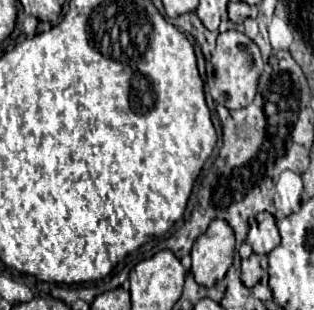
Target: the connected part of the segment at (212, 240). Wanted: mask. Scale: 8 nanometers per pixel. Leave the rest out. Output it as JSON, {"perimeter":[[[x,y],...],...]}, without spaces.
{"perimeter":[[[213,221],[191,249],[191,275],[203,287],[215,287],[233,263],[235,237],[225,221]]]}

